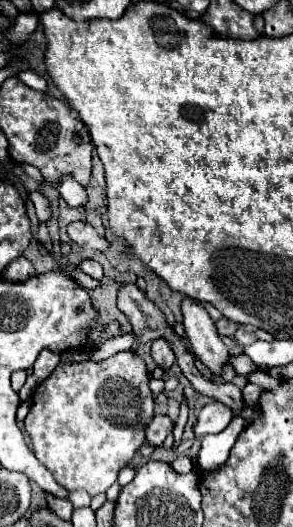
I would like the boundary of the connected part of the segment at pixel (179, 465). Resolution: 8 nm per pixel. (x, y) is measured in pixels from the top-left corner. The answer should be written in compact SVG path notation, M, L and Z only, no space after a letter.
M178 456L178 458L172 462L172 468L174 468L176 472L180 472L180 474L188 474L188 472L194 470L192 460L194 460L194 456Z

